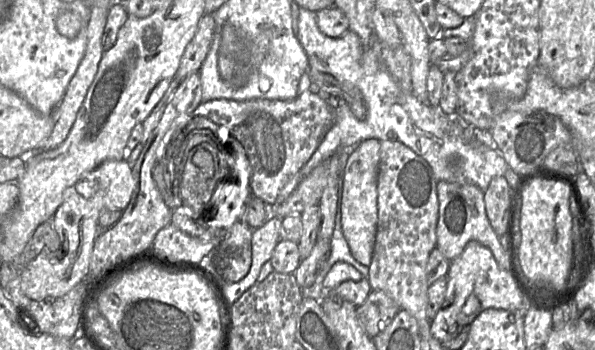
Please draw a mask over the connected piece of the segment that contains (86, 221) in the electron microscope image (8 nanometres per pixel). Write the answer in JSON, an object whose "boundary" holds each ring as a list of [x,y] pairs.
{"boundary":[[[76,186],[65,190],[63,202],[53,215],[58,248],[50,249],[44,245],[21,273],[21,290],[28,298],[42,301],[62,297],[87,276],[94,242],[100,231],[97,214],[98,211],[85,206],[85,198],[76,191]]]}

